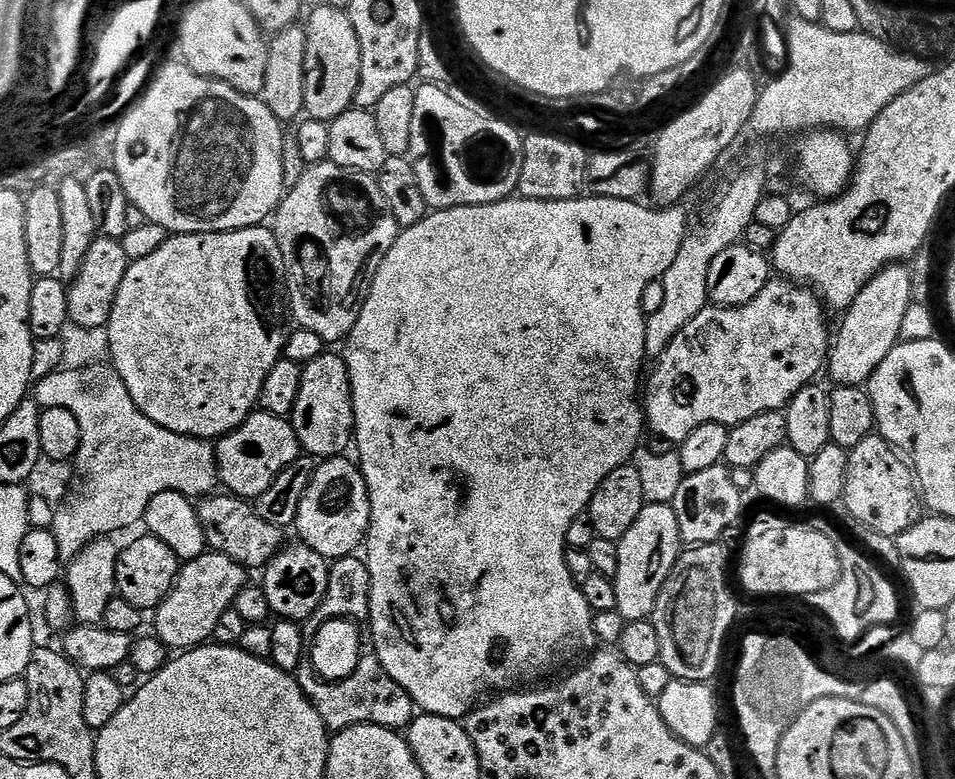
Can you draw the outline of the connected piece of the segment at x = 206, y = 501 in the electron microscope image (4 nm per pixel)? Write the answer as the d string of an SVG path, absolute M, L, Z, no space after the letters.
M231 494L216 495L206 495L196 504L208 548L226 554L231 560L244 565L245 569L263 569L285 543L285 533L266 522L266 518L262 518L262 514L258 514L249 501Z

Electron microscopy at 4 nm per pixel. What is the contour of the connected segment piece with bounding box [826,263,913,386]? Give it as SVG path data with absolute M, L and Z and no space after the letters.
M903 263L893 264L879 272L854 298L854 302L843 313L844 321L840 324L840 333L835 333L828 349L826 372L832 375L832 384L867 385L875 370L894 350L900 340L902 318L913 304L911 300L911 271Z

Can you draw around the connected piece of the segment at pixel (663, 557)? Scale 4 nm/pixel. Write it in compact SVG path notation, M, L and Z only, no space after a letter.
M645 503L634 526L630 526L630 530L626 530L618 542L618 574L614 578L617 592L615 611L620 614L621 621L646 620L651 617L658 602L658 594L681 551L678 518L672 505Z

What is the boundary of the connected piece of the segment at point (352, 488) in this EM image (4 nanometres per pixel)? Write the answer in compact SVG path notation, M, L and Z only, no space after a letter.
M347 455L329 456L321 459L316 466L316 473L310 478L306 486L306 494L302 494L302 502L298 506L294 531L307 548L322 554L325 560L331 562L351 556L357 551L356 547L365 543L370 526L370 498L366 490L364 476L360 473L359 467L355 463L348 461Z

